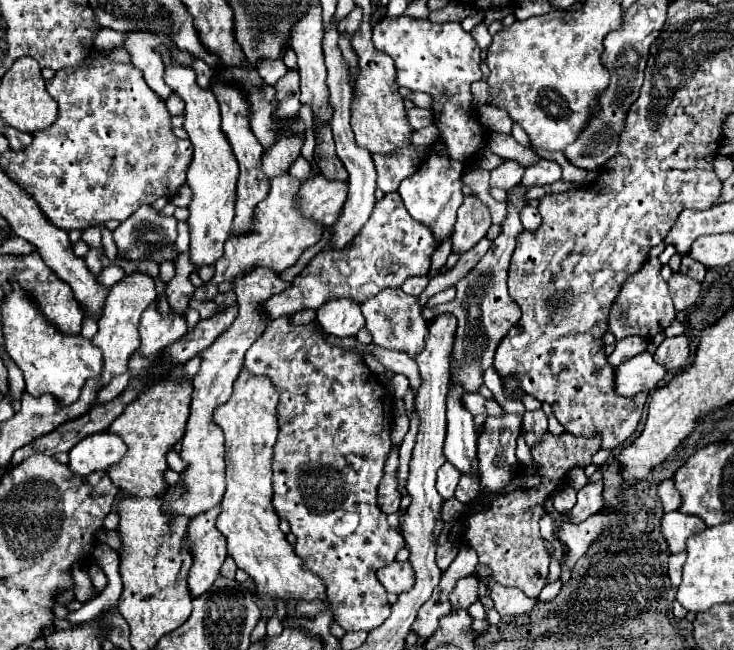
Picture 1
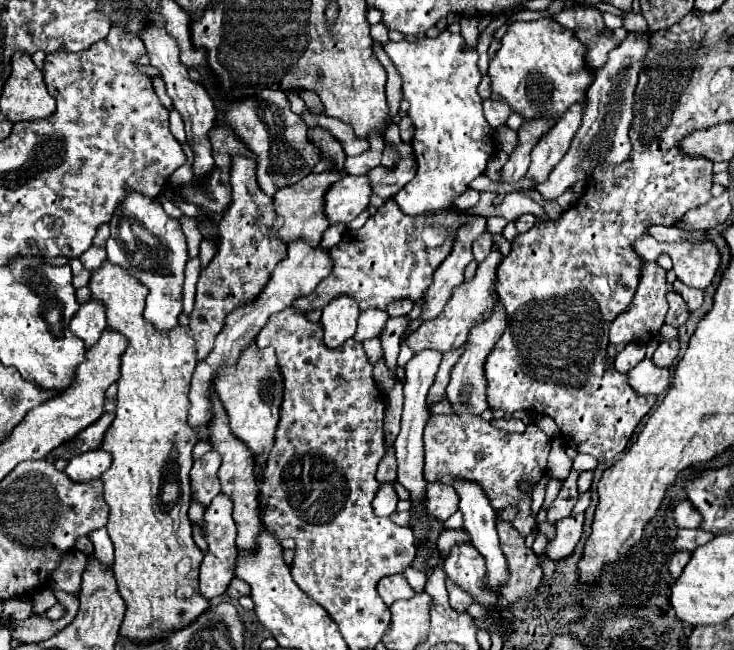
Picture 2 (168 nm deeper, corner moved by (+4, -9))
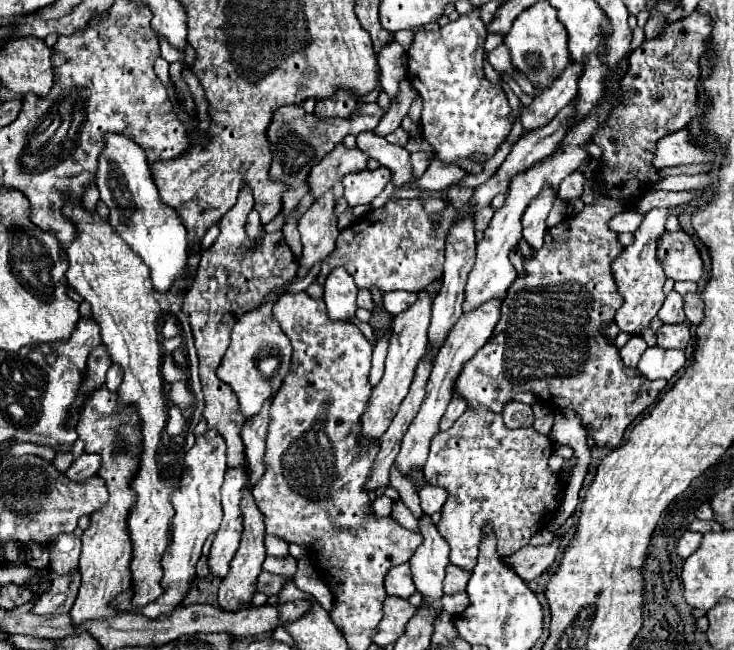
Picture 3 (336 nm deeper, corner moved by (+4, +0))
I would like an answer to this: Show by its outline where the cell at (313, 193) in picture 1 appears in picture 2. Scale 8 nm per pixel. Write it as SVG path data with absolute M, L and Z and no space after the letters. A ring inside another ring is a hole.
M346 174L326 194L326 216L332 224L350 224L360 212L370 206L370 180L366 176Z

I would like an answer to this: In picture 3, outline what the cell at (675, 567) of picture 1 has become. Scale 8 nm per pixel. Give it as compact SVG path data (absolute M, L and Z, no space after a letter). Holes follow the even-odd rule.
M686 531L686 533L680 537L678 545L676 545L676 553L678 553L678 557L688 559L688 555L690 555L690 553L694 553L694 551L698 549L700 541L702 541L702 533Z

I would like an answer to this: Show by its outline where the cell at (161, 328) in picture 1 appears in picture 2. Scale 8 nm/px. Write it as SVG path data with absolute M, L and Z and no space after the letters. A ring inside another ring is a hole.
M128 192L126 200L122 200L118 212L114 212L110 220L110 238L104 248L112 264L126 268L150 290L146 296L144 318L158 330L168 332L174 328L178 324L178 314L182 312L184 266L188 262L188 244L180 222L170 218L158 200Z

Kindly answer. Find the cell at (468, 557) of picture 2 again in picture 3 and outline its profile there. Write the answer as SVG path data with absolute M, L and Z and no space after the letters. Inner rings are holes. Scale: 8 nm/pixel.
M488 407L468 409L458 421L454 421L454 425L452 425L448 431L438 431L438 433L436 433L436 437L432 439L432 447L430 447L428 461L426 461L426 465L424 465L424 477L426 477L426 483L430 483L430 485L440 485L440 487L444 487L444 489L448 491L448 495L450 495L448 501L444 503L444 507L442 507L442 519L438 521L438 531L442 531L442 535L446 535L446 541L450 543L450 549L452 549L452 551L450 551L450 563L454 563L454 565L458 565L458 567L462 567L462 569L474 569L474 563L476 563L476 557L478 557L478 543L480 543L480 539L482 539L480 525L486 523L486 521L492 523L494 533L498 535L500 551L502 551L502 555L508 555L508 557L510 557L512 553L516 553L520 547L528 545L530 537L532 537L536 531L540 531L540 529L546 527L546 523L556 515L556 511L558 511L558 507L560 507L560 501L562 501L562 497L564 497L564 487L566 487L566 485L560 481L564 480L562 471L568 471L568 478L565 480L568 482L572 469L574 465L576 465L576 457L572 456L565 461L563 467L558 472L557 478L554 478L552 477L552 473L550 473L550 469L548 469L548 457L550 457L550 455L552 455L552 441L550 441L548 435L538 433L534 427L508 429L508 427L504 425L504 421L502 421L502 415L490 411Z

